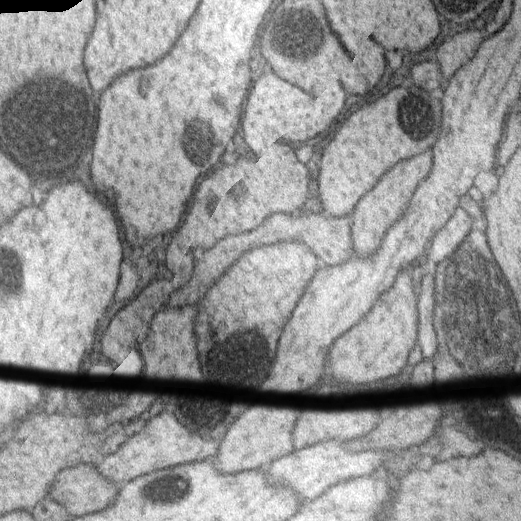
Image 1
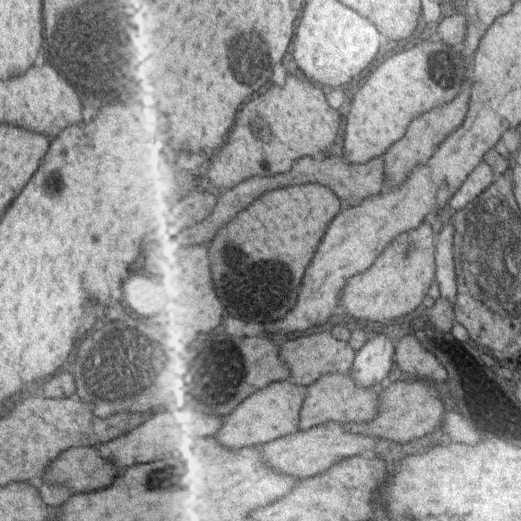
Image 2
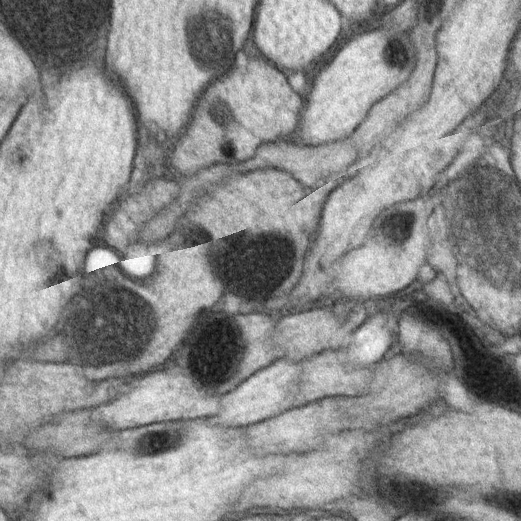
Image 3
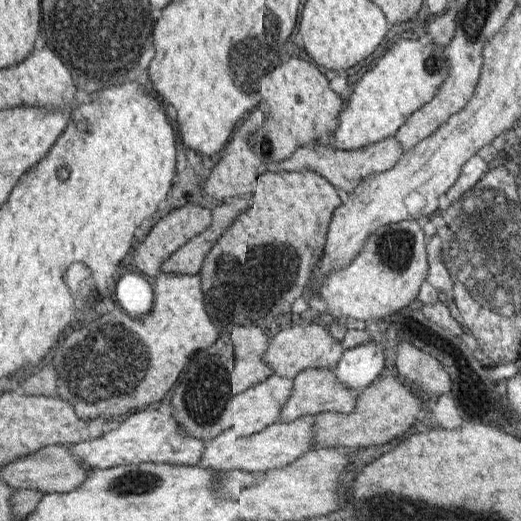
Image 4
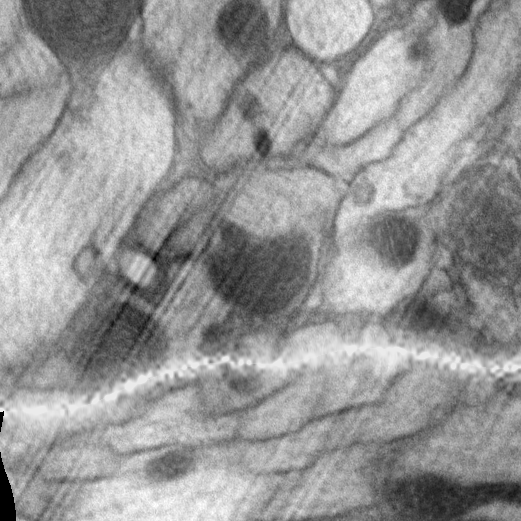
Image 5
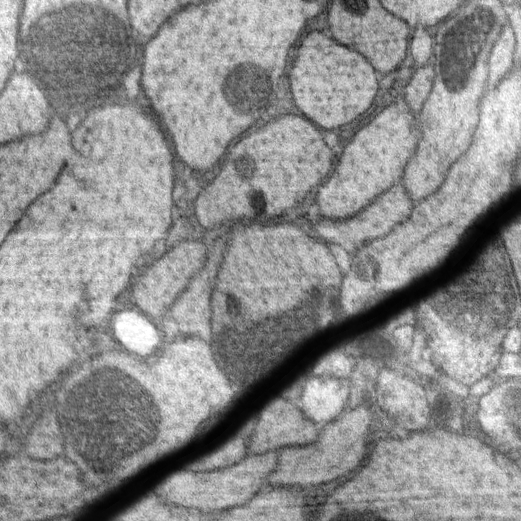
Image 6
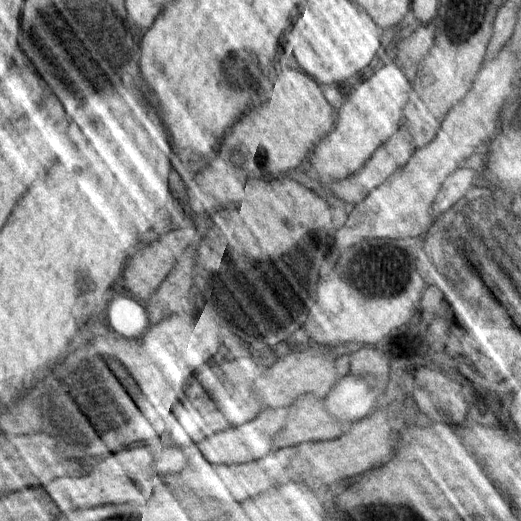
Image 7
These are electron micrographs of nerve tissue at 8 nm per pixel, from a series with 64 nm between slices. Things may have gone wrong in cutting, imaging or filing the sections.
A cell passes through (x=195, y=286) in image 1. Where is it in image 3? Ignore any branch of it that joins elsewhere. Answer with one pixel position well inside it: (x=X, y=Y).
(x=311, y=165)

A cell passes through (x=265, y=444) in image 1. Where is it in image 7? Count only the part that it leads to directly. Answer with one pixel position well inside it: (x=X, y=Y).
(x=248, y=442)

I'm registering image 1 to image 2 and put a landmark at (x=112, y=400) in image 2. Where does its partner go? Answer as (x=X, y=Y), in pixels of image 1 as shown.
(x=95, y=413)

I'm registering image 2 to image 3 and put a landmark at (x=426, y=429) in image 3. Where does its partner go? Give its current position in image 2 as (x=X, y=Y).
(x=421, y=457)

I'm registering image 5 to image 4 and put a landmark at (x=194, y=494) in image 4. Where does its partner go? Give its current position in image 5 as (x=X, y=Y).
(x=243, y=467)

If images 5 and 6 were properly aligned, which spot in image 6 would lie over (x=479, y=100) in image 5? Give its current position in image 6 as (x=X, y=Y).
(x=490, y=184)

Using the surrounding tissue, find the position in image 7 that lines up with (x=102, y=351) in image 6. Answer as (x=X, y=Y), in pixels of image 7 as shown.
(x=98, y=341)

